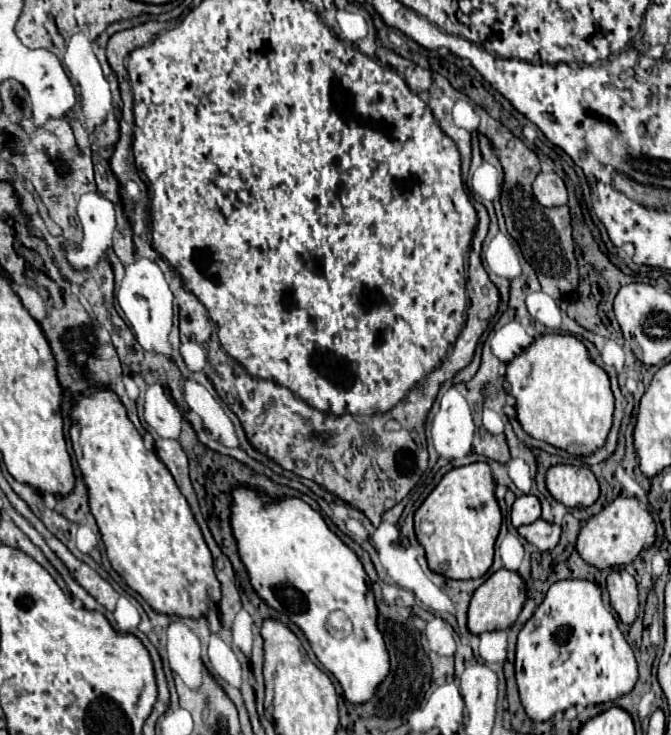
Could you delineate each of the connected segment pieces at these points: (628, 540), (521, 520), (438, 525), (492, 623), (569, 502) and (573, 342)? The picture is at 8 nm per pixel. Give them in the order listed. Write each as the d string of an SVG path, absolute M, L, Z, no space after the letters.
M616 497L600 513L588 517L576 539L576 551L580 557L598 569L626 565L636 559L636 555L654 543L654 521L646 509L640 507L636 499Z
M520 495L512 505L512 525L530 525L540 519L540 501L534 495Z
M470 463L448 471L416 509L414 531L434 573L448 579L478 579L490 569L494 541L502 523L494 487L488 463Z
M500 569L492 573L472 595L470 607L468 607L468 629L474 635L486 633L486 631L502 631L516 623L522 605L526 601L526 585L522 577L516 571Z
M552 465L546 471L546 489L566 507L588 507L600 493L594 473L576 465Z
M540 335L520 355L506 363L504 379L510 385L510 395L516 399L516 419L522 429L534 439L546 441L572 455L592 455L604 445L604 439L612 427L614 397L610 391L608 375L590 357L580 339L574 335Z

